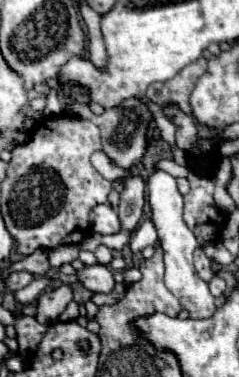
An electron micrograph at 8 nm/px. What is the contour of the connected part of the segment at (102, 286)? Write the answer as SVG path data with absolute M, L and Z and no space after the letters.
M84 265L76 271L80 283L92 293L108 293L114 289L114 277L106 265Z

